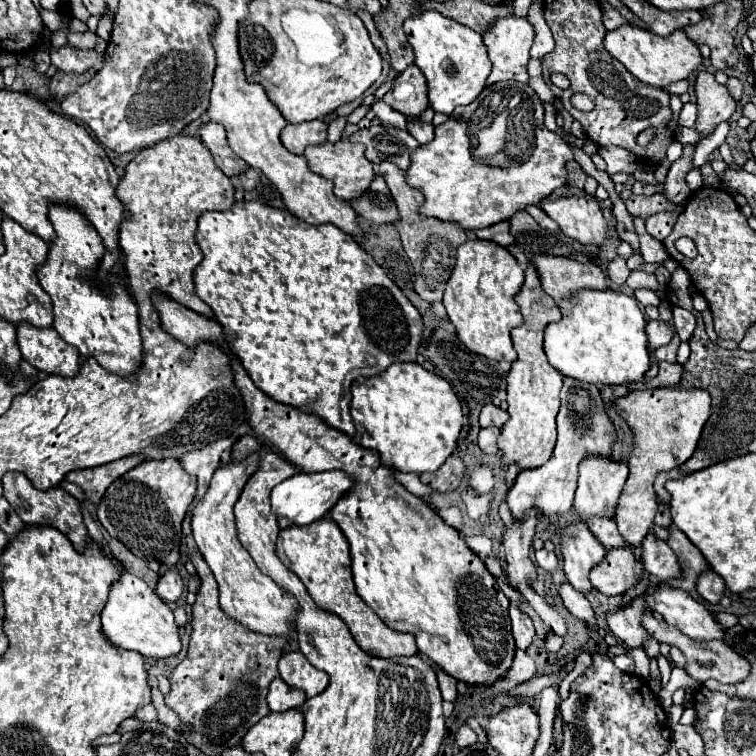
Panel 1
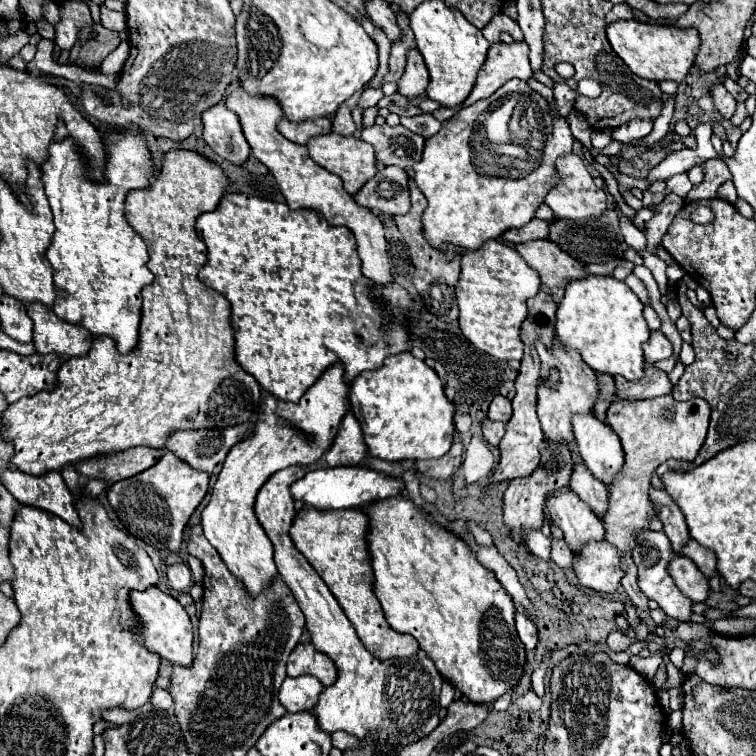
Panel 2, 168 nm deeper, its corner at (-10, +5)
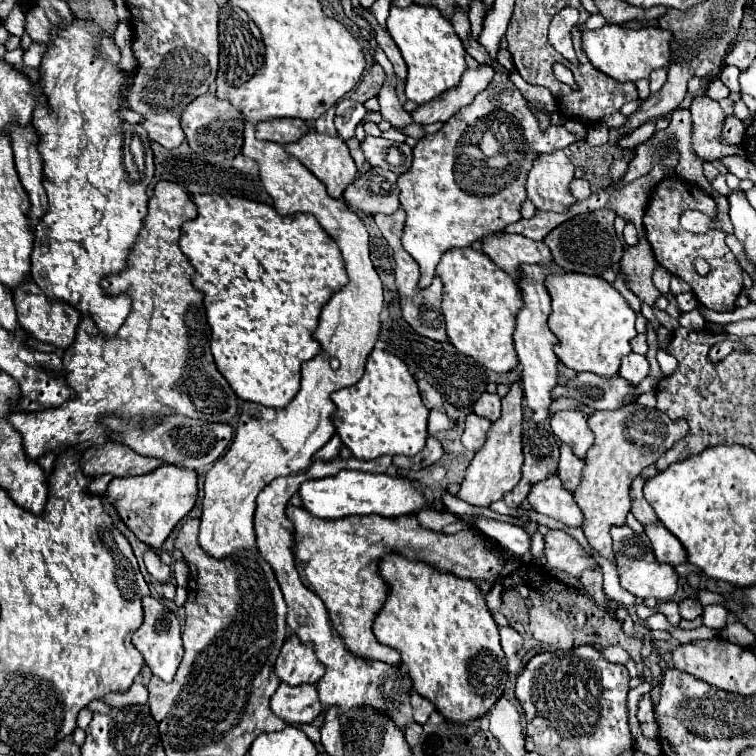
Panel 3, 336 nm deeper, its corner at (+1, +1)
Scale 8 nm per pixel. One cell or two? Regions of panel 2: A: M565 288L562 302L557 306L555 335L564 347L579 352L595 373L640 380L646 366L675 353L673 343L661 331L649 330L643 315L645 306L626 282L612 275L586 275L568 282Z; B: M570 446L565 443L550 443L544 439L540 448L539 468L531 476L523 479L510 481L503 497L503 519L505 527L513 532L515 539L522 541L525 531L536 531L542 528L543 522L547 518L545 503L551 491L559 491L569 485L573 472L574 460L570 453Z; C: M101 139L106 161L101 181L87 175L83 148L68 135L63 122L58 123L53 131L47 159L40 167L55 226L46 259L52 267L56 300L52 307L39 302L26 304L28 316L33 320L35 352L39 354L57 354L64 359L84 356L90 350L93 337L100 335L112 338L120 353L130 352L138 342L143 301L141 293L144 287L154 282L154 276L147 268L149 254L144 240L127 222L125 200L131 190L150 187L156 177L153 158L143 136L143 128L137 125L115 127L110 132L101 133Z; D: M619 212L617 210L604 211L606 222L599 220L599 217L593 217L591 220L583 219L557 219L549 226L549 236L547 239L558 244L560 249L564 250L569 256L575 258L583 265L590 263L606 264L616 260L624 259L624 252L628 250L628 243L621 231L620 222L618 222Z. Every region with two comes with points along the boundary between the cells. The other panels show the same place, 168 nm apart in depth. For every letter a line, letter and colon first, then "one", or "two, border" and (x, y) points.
A: two, border (651, 332), (642, 344), (643, 359), (646, 365)
B: one
C: two, border (51, 307), (62, 319), (85, 327), (93, 336)
D: one

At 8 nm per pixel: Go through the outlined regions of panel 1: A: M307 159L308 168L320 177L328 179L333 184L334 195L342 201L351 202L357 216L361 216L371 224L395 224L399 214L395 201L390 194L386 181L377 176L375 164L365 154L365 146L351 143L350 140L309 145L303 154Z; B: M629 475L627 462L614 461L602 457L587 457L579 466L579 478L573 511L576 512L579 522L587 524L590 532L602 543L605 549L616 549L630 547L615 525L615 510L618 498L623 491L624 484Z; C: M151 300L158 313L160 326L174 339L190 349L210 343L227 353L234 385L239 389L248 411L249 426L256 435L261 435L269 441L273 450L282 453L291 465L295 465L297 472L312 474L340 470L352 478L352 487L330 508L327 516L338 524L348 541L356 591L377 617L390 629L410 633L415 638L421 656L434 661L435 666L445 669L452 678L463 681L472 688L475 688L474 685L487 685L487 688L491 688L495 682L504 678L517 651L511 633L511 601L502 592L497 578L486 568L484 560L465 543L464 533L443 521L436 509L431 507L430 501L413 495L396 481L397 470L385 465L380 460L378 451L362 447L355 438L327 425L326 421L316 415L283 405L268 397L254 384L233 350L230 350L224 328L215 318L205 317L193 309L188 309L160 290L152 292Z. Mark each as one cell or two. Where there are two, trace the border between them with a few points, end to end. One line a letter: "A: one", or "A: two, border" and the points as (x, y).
A: two, border (376, 175), (366, 190), (351, 202)
B: two, border (614, 520), (612, 518), (593, 516), (587, 523)
C: one

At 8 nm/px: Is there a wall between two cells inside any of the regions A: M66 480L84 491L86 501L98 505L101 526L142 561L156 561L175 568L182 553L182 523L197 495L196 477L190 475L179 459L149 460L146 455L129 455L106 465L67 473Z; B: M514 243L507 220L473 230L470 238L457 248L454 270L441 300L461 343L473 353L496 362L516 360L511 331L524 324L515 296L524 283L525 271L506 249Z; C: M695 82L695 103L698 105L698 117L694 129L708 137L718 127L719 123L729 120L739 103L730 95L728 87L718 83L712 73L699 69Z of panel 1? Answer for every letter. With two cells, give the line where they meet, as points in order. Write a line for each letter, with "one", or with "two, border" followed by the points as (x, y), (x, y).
A: two, border (146, 459), (116, 478), (105, 489), (100, 500), (96, 503)
B: two, border (470, 237), (493, 240), (506, 247)
C: one

